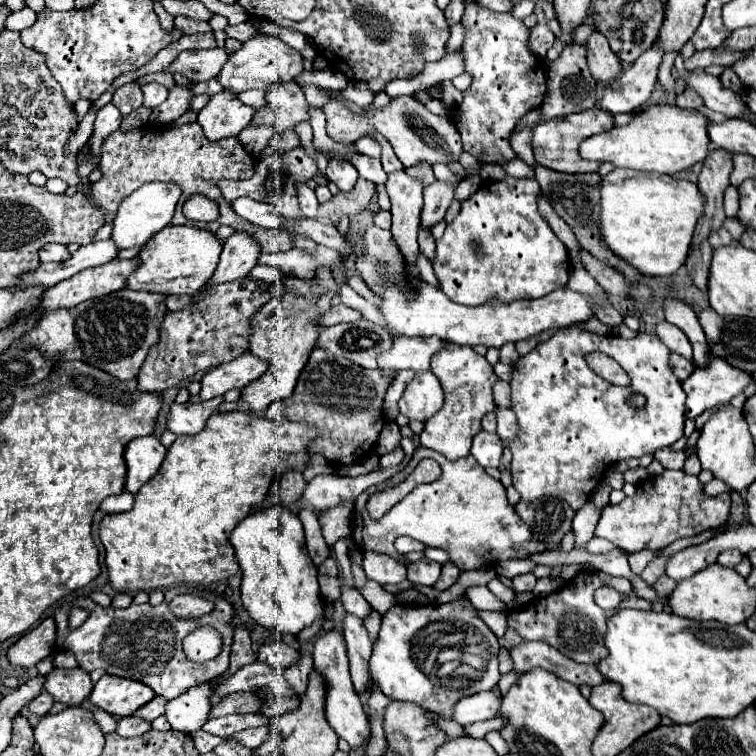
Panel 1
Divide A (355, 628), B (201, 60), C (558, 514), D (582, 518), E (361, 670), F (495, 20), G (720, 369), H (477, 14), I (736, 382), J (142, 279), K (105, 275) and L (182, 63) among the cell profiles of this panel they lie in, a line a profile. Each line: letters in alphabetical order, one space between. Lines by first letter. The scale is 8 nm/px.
A E
B L
C
D
F H
G I
J
K

